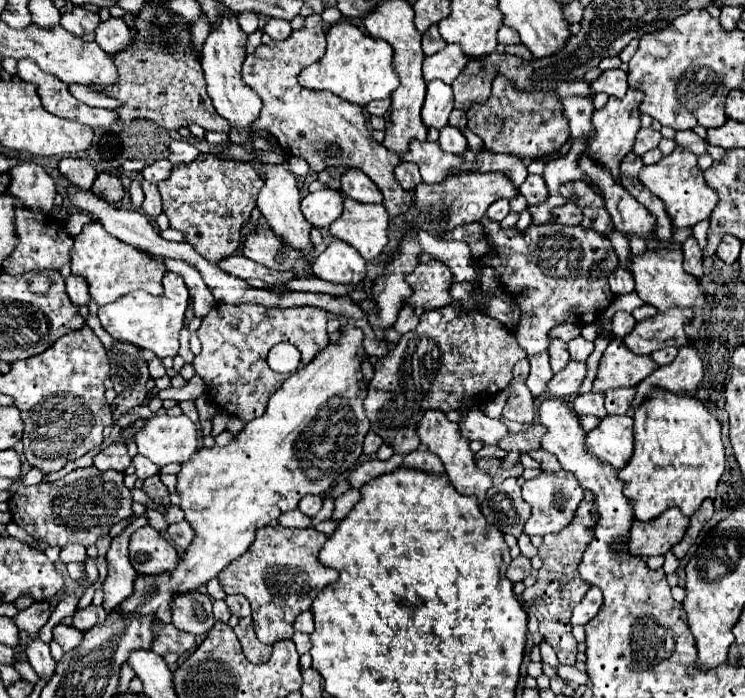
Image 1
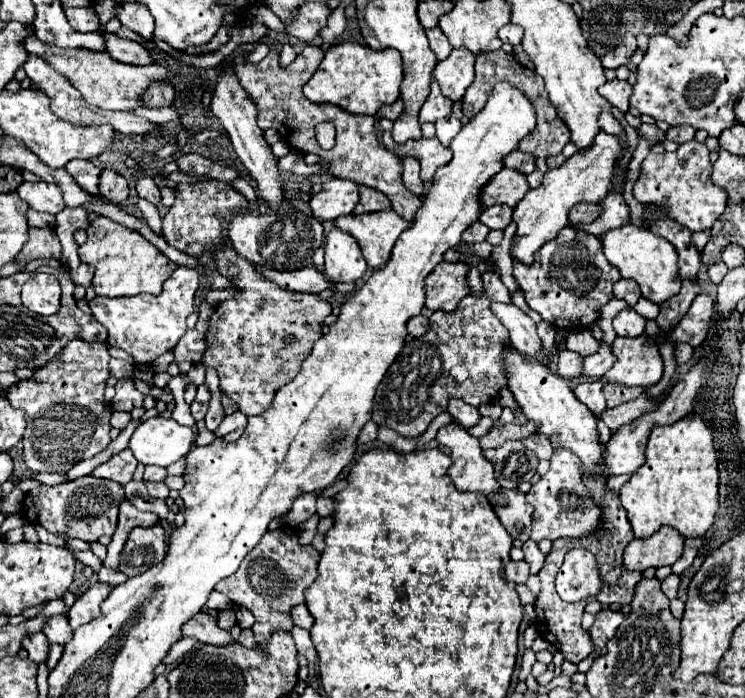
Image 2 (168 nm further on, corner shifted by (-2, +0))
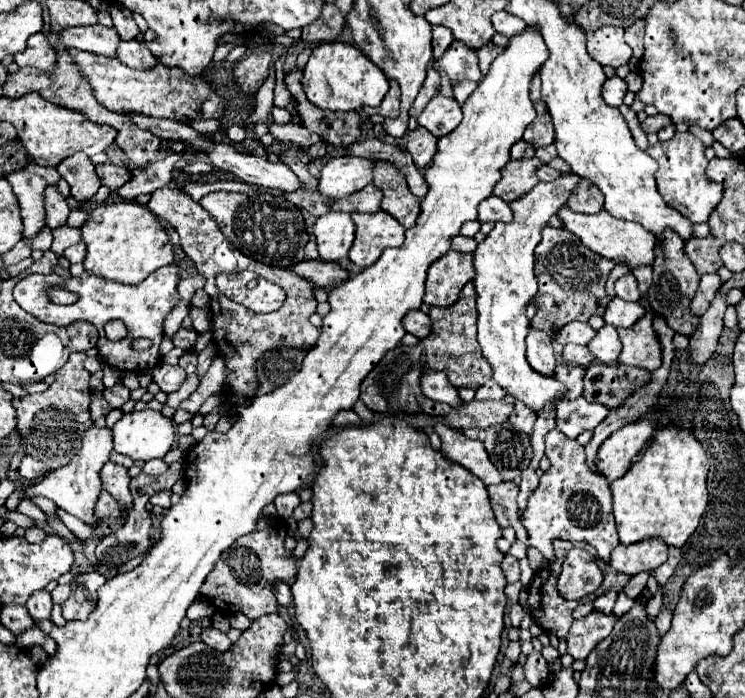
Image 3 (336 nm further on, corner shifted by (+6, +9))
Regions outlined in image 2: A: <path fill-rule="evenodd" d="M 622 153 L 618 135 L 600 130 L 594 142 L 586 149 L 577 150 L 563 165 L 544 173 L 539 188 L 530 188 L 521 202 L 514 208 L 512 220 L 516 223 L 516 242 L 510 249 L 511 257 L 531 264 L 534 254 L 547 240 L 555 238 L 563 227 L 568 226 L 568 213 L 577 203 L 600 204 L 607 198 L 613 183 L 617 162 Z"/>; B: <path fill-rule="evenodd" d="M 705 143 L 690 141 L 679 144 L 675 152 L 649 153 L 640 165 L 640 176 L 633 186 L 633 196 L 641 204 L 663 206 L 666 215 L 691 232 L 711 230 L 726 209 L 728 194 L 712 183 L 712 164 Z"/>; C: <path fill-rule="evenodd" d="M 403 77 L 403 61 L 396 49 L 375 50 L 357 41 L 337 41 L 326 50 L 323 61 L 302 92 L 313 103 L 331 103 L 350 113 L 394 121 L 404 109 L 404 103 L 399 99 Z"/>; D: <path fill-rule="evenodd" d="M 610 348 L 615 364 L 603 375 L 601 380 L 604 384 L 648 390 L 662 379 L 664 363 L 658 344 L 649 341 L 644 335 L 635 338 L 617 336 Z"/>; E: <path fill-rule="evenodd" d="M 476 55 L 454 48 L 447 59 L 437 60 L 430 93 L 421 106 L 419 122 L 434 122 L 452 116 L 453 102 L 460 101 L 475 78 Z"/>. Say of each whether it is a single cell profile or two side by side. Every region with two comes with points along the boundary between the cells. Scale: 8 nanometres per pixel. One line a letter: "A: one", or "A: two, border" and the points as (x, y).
A: one
B: one
C: two, border (399, 99), (389, 104), (383, 104), (374, 115)
D: one
E: two, border (433, 81), (446, 96), (454, 101)

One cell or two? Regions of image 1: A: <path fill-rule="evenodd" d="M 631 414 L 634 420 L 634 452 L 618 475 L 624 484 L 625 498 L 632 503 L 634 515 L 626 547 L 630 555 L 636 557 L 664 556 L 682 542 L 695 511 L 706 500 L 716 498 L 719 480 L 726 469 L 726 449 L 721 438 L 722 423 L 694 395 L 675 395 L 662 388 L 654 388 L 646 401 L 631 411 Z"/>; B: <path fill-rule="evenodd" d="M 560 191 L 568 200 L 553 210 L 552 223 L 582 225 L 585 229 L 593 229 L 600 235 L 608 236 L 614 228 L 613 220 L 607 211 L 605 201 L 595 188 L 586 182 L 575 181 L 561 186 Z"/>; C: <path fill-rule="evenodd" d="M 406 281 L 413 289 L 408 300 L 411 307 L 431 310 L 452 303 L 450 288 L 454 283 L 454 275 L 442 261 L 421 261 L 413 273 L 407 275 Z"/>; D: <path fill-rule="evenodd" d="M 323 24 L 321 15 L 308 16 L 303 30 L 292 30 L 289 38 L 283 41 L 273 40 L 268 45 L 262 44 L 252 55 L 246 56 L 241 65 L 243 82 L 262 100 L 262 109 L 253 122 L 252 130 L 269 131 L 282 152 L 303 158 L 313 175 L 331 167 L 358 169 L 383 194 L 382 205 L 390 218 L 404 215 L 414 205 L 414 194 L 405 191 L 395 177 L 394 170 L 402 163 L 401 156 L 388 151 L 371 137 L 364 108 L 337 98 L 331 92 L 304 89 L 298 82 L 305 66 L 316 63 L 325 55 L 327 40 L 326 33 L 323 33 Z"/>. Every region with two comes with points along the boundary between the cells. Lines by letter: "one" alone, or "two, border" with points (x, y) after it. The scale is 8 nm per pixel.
A: two, border (689, 518), (676, 507), (672, 507), (650, 520), (634, 520)
B: two, border (568, 200), (572, 200), (580, 209), (582, 213), (581, 224)
C: one
D: one

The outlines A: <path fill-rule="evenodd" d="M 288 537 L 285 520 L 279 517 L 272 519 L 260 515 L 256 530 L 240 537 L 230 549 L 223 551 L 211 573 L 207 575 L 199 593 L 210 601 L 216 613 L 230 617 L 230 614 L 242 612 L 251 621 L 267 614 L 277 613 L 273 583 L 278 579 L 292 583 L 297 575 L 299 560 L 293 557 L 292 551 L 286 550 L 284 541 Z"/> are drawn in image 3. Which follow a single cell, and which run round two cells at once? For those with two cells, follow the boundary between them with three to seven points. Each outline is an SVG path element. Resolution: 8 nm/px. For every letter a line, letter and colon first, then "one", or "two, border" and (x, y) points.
A: one

